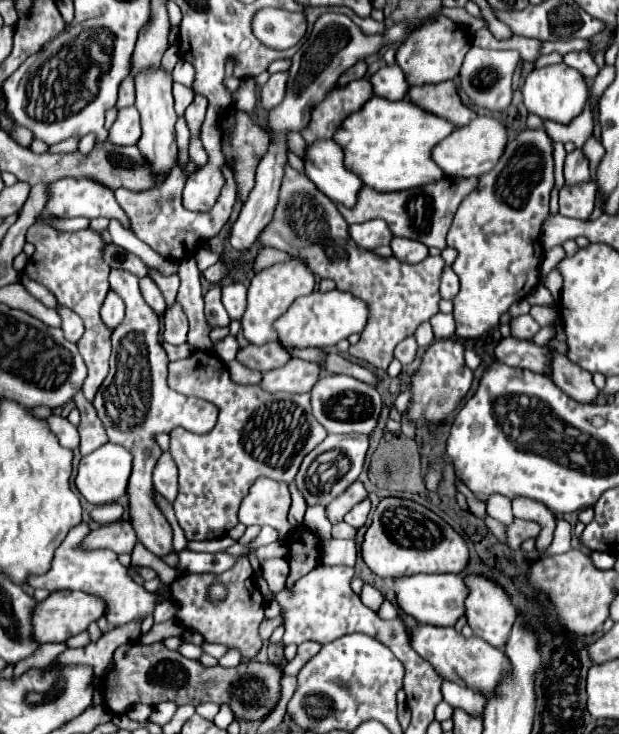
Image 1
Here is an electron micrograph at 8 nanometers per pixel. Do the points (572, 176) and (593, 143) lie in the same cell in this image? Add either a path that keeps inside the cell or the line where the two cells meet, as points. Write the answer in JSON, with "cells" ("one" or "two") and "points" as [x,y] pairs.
{"cells":"two","points":[[582,148],[583,152],[585,153],[585,156],[587,156],[590,162],[590,173],[592,176],[592,181]]}

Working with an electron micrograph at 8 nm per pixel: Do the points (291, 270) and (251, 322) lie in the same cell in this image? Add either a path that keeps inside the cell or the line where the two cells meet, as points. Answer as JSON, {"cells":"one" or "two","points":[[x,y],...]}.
{"cells":"one","points":[[265,290]]}

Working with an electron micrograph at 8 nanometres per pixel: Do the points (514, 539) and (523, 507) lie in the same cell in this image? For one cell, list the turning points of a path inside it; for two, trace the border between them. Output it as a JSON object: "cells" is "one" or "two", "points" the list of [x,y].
{"cells":"two","points":[[514,518],[525,519],[528,521],[538,521],[538,523],[540,524],[540,534],[537,536],[537,539]]}

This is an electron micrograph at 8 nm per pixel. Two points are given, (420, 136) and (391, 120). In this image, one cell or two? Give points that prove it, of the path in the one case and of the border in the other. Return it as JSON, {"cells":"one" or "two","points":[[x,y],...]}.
{"cells":"one","points":[[405,123]]}

